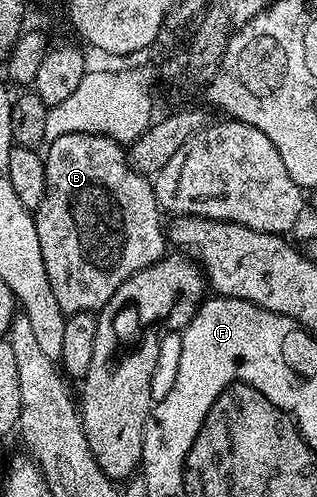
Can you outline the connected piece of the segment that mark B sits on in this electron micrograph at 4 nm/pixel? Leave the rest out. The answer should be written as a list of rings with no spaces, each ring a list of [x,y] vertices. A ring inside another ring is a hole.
[[[65,133],[61,137],[50,140],[45,147],[45,158],[43,161],[45,165],[45,197],[41,197],[41,205],[34,211],[35,228],[37,229],[37,241],[41,241],[41,257],[45,261],[45,273],[49,277],[49,285],[53,285],[53,293],[57,296],[57,305],[61,305],[61,309],[67,315],[76,315],[78,311],[90,311],[98,313],[103,310],[103,307],[113,297],[113,293],[117,293],[117,289],[121,289],[121,285],[125,281],[129,281],[129,277],[133,277],[133,273],[137,273],[141,269],[145,269],[149,265],[153,265],[158,259],[162,259],[169,251],[169,240],[165,234],[164,224],[159,224],[159,215],[161,216],[161,208],[155,199],[155,188],[152,180],[146,175],[139,175],[131,168],[131,164],[127,161],[127,153],[124,144],[118,143],[115,139],[110,139],[104,135],[94,135],[93,133]]]

